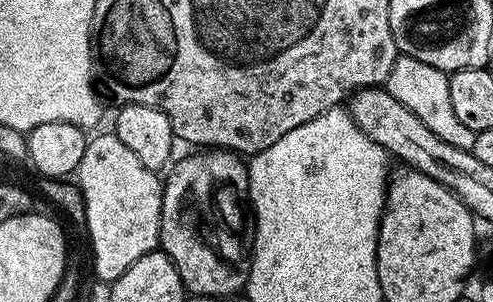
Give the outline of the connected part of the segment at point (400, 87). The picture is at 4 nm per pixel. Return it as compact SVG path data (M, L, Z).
M399 54L384 86L392 93L392 97L396 97L396 101L408 105L408 109L412 109L412 113L416 113L416 117L420 117L420 121L424 121L424 125L428 125L428 129L436 133L436 137L448 141L448 145L456 145L460 149L469 151L476 132L460 125L456 113L452 113L452 97L448 97L449 84L447 72L432 65L424 65L424 61L416 61L416 57Z

